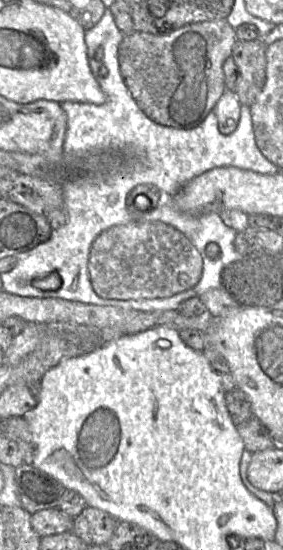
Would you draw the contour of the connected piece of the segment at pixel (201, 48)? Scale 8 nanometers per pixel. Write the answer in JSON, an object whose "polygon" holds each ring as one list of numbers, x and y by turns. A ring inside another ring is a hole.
{"polygon":[[219,19,188,24,165,35,139,31,125,35,118,49,119,66,122,77,139,107,152,121,164,126,192,129,200,125,226,92,223,65,232,56,237,42,235,32,227,19]]}

